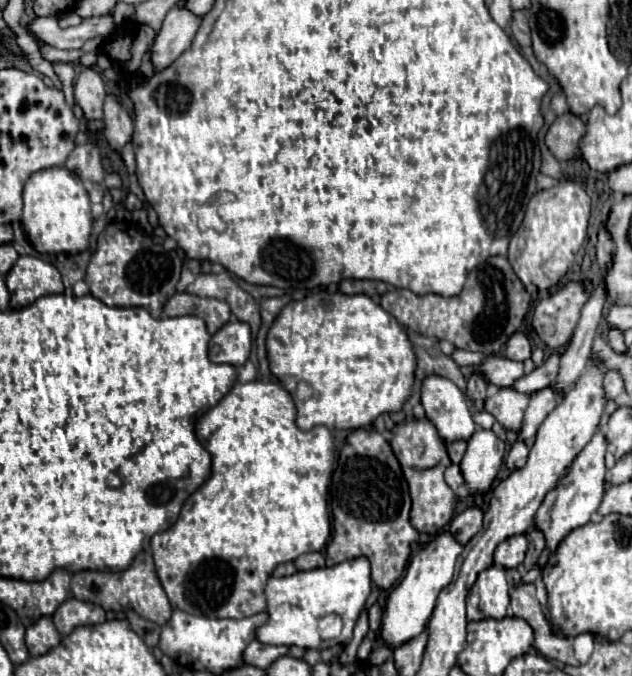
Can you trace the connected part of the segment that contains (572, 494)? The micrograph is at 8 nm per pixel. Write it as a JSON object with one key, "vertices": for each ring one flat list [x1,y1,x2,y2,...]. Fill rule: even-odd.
{"vertices":[[601,430,593,436,593,440,585,446,585,450,577,456,577,460,571,466,571,472,561,480,561,484,549,492,541,508,537,510,535,516,535,528,543,532,545,536,545,548,555,550,559,542,575,528,583,526,589,522,591,514,599,508,601,498,603,498,603,482,605,482,605,452,607,452,607,438,601,434]]}

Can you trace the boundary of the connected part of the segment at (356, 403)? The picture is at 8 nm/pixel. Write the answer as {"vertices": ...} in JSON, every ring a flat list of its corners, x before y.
{"vertices":[[321,290,303,300,289,302,267,334,267,354,271,372,295,400,299,382,307,382,313,388,311,398,297,400,297,426,301,430,311,430,315,426,329,426,329,430,363,428,373,424,381,414,399,412,413,394,417,356,407,336,407,328,365,294,347,296]]}

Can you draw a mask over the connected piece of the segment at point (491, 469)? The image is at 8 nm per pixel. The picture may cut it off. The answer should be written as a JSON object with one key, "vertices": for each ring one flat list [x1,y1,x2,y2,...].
{"vertices":[[477,430,459,464,469,494,485,494,493,486,505,456,505,444,491,430]]}

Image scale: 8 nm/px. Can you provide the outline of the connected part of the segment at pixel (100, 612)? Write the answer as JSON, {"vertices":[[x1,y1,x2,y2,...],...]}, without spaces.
{"vertices":[[67,598,61,608,53,614,53,624,61,636,67,636,77,626,85,624,101,624,105,622,105,610,95,604,87,604,75,598]]}

